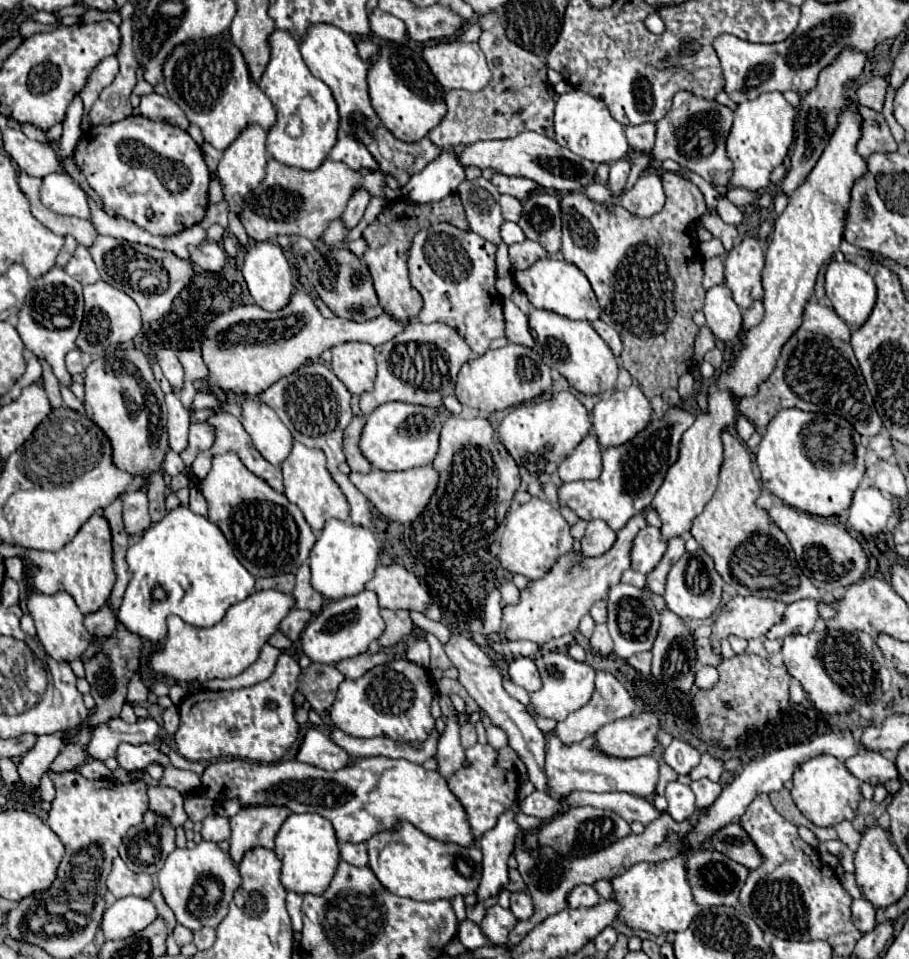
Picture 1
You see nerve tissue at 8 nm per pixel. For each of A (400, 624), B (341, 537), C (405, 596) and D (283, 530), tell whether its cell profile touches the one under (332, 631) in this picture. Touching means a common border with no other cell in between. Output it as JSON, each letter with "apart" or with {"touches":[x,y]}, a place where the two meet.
{"A":{"touches":[383,622]},"B":{"touches":[345,596]},"C":{"touches":[375,596]},"D":"apart"}

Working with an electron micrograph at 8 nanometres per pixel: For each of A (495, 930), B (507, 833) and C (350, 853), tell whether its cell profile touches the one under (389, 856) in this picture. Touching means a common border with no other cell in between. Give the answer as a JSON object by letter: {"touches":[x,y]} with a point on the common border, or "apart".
{"A":"apart","B":{"touches":[481,864]},"C":{"touches":[367,853]}}

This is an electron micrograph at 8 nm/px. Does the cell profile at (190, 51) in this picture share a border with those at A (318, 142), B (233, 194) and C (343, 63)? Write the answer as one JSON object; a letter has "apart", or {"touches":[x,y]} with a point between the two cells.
{"A":{"touches":[271,102]},"B":{"touches":[243,129]},"C":"apart"}

